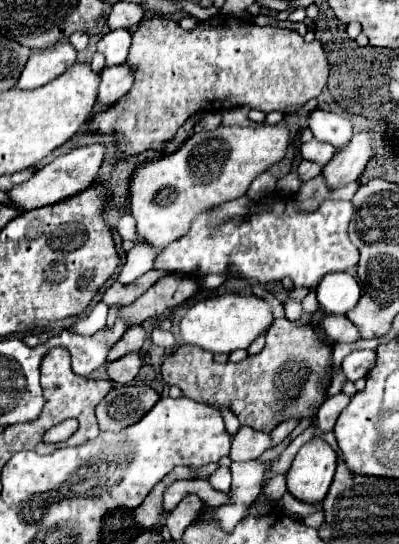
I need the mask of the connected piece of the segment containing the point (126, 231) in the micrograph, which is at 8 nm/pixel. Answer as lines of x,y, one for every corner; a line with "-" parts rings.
123,208
121,210
121,216
119,216
119,220
117,220
117,232
119,232
119,236
123,238
123,240
131,240
131,242
143,242
143,240
139,240
137,236
135,236
135,220
133,220
133,216
129,214
129,210
127,208

